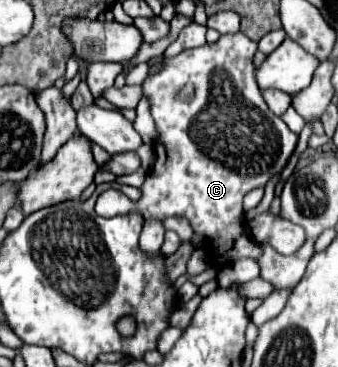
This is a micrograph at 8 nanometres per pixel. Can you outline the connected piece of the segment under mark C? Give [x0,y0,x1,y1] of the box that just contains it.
[96,33,298,265]

